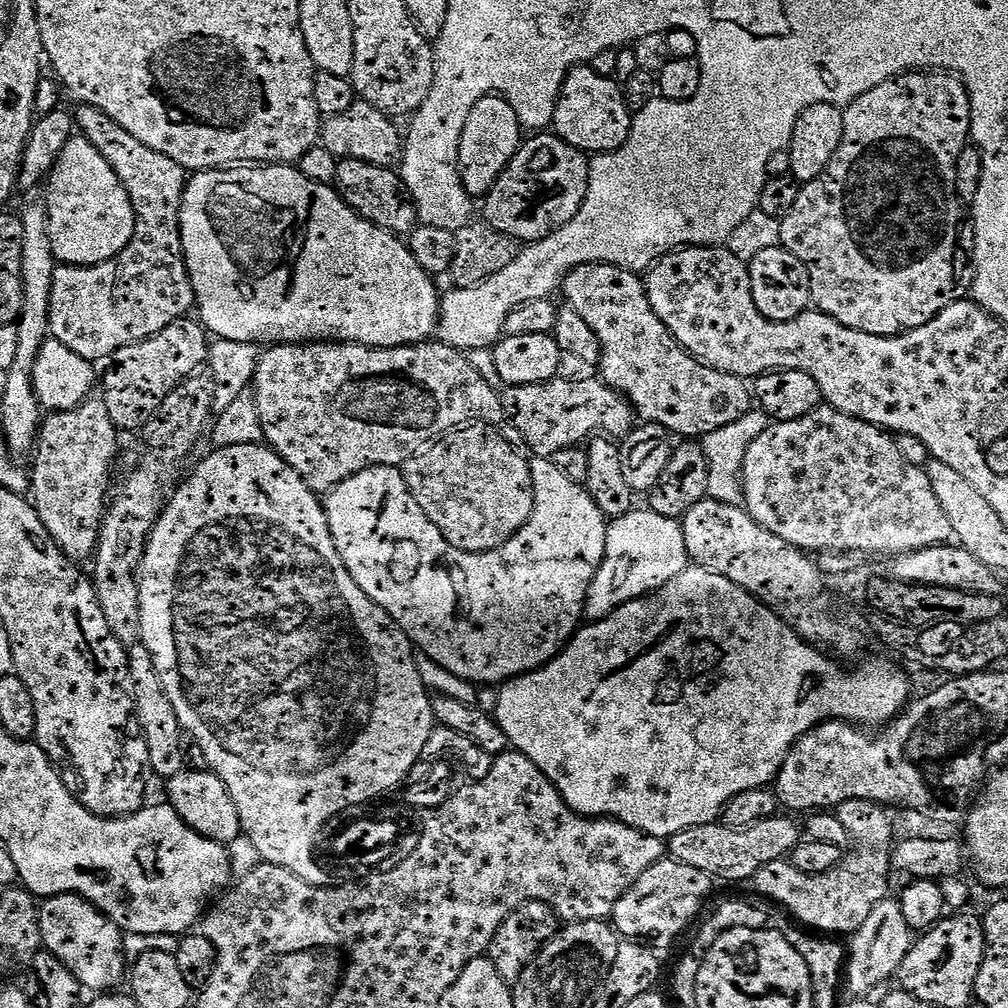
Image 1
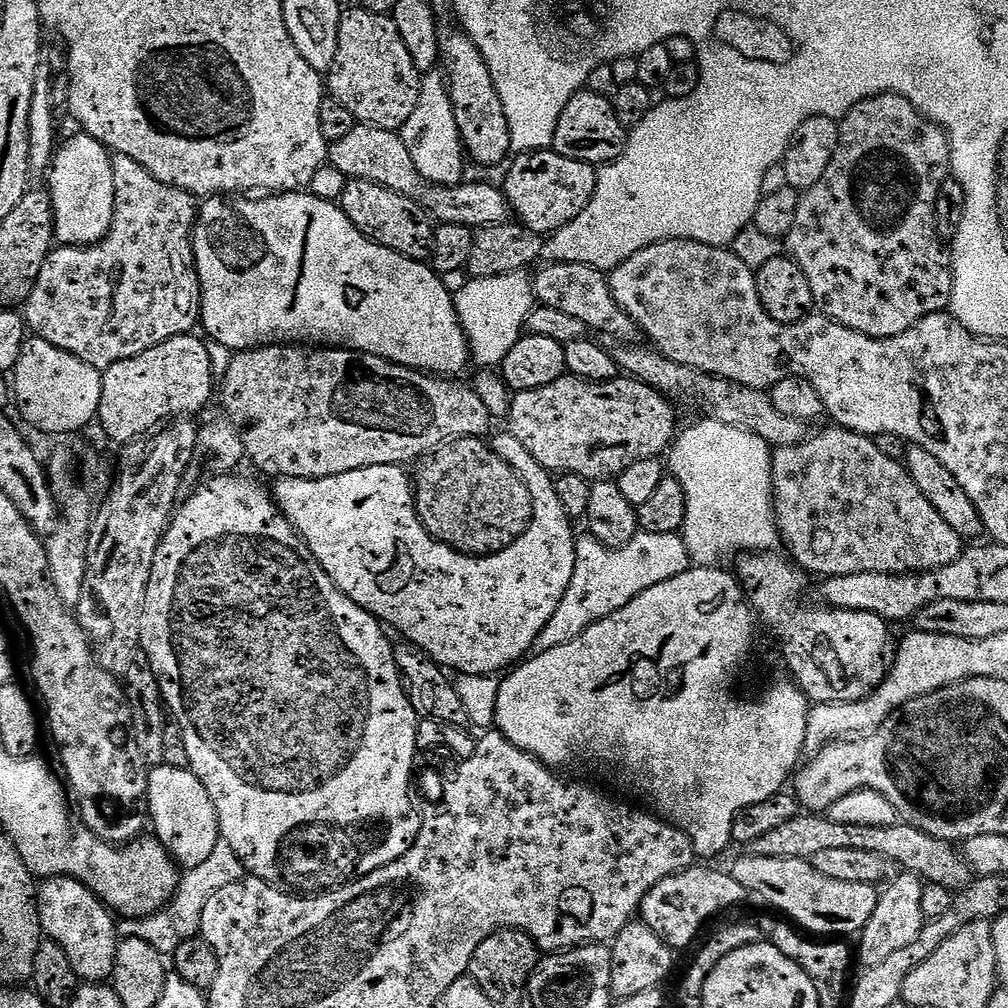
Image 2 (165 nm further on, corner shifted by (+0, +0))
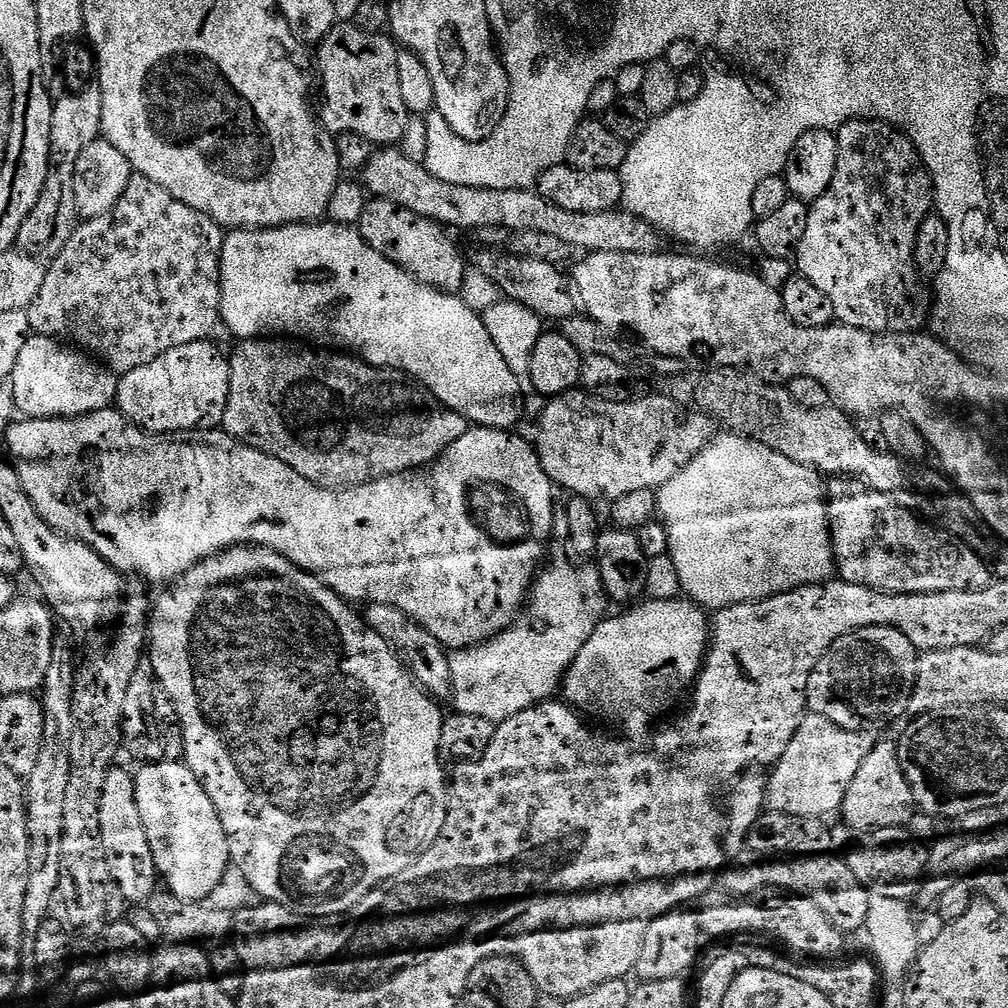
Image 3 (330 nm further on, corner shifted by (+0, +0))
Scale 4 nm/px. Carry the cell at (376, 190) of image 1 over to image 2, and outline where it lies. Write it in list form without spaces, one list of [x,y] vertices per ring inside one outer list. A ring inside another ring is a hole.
[[[353,179],[347,181],[338,203],[346,218],[350,218],[350,222],[354,222],[359,232],[375,244],[386,246],[398,254],[410,257],[411,260],[424,262],[429,259],[434,220],[421,204],[381,184]]]

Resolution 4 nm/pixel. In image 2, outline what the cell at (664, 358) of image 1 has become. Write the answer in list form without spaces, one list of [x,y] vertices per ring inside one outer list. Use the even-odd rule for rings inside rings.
[[[548,262],[543,265],[537,276],[534,276],[534,296],[540,304],[566,314],[574,314],[585,329],[605,332],[605,337],[613,340],[632,342],[637,339],[638,329],[629,316],[624,315],[622,306],[614,298],[608,285],[608,276],[598,271],[591,264],[558,264]]]

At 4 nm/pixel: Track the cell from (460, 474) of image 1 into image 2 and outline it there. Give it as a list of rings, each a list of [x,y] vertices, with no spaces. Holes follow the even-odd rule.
[[[478,436],[449,438],[435,445],[427,454],[419,457],[416,466],[416,476],[414,472],[416,513],[420,515],[424,528],[430,533],[433,540],[438,540],[441,544],[448,545],[448,547],[453,548],[456,552],[464,552],[467,556],[492,556],[495,552],[501,552],[511,546],[528,528],[528,523],[532,521],[532,499],[530,498],[530,490],[526,486],[526,482],[502,459],[500,453],[492,447],[487,439]]]

